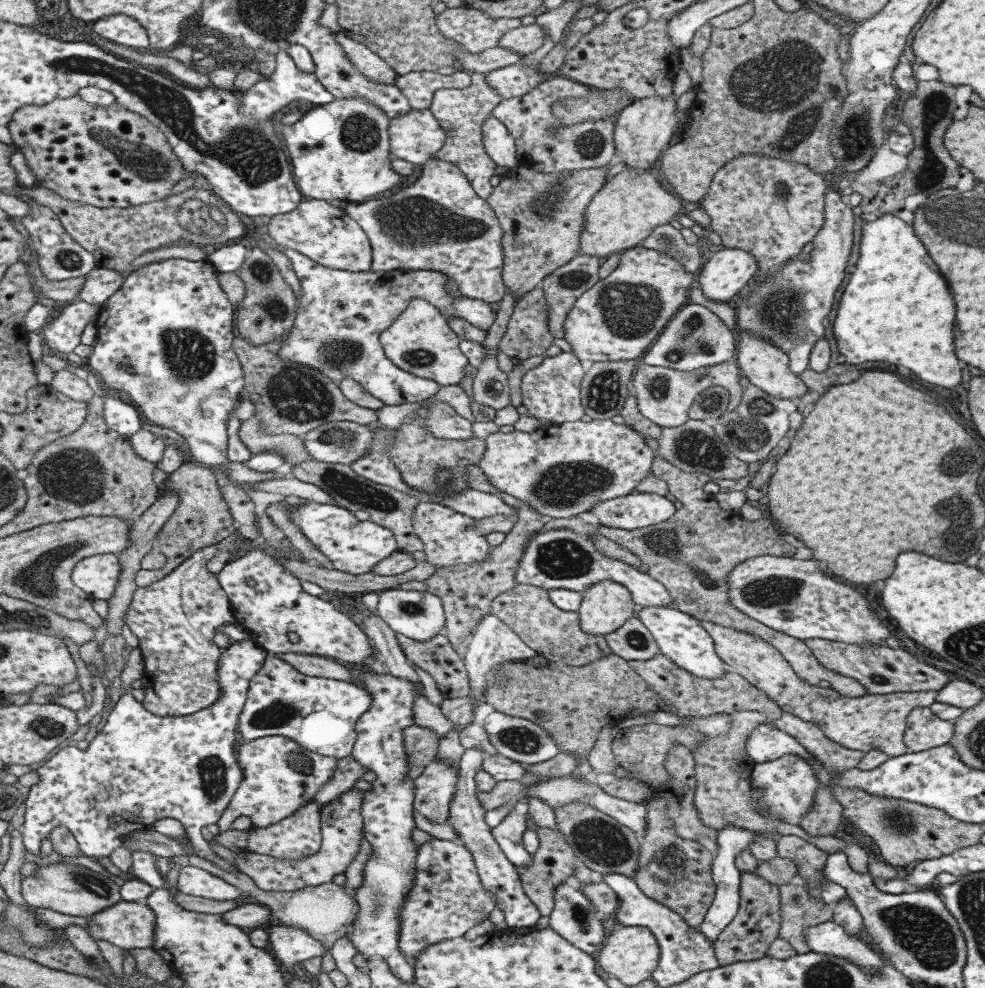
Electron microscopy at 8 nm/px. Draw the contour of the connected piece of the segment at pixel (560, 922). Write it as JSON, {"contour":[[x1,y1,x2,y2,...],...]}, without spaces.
{"contour":[[563,883,555,886,553,891,554,901,552,911,548,914,548,927,559,936,569,941,575,948,580,948,588,955,595,955,604,941,603,920,601,913,594,909,587,897,580,889,571,888]]}

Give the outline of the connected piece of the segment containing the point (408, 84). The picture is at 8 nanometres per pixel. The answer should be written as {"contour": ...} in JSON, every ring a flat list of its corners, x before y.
{"contour":[[456,70,451,75,441,75,436,71,413,71,396,75,395,87,408,100,409,108,428,108,433,93,438,88,460,89,470,85,466,71]]}

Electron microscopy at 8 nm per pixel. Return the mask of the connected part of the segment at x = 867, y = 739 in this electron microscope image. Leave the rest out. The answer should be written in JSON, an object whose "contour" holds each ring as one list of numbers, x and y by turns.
{"contour":[[699,621,699,624,711,636,715,654,723,660,728,670,763,692,782,711,789,712,805,722,816,724,829,741,843,748,865,753,877,750,889,757,909,753,902,738,907,715,916,706,928,707,936,695,935,690,927,690,915,693,871,694,855,698,840,696,831,687,803,683,780,653,759,636,743,634,733,628,717,626,713,622]]}

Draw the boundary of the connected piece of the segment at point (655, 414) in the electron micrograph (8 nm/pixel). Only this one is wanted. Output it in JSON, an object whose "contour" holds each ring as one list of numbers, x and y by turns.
{"contour":[[727,359,721,364,702,366,695,370,673,370,672,368,654,367,642,362,634,366,630,380,632,380,633,394,637,410,653,424,659,427,678,427,688,419,687,411,693,404,695,396,710,386,725,386,731,398,737,402,741,400,739,388,740,370,736,365,736,359]]}

